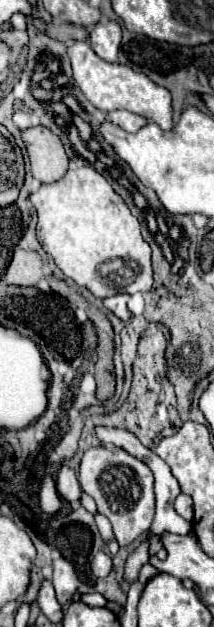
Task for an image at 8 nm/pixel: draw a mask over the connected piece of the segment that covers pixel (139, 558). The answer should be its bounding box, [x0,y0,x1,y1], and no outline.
[123,539,149,581]

